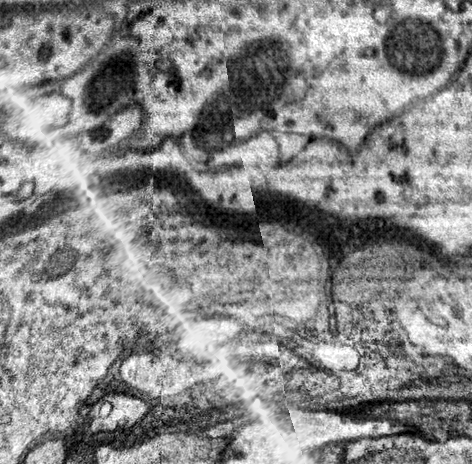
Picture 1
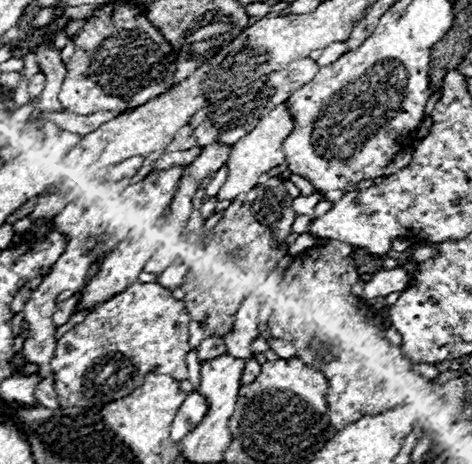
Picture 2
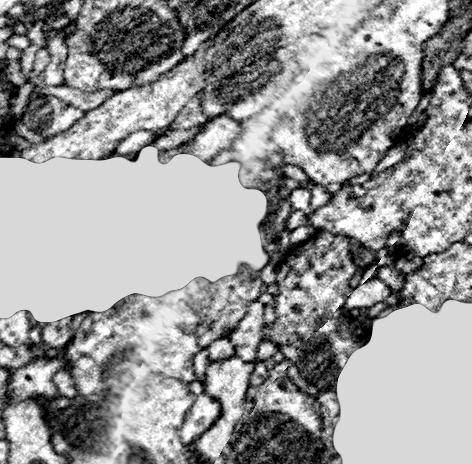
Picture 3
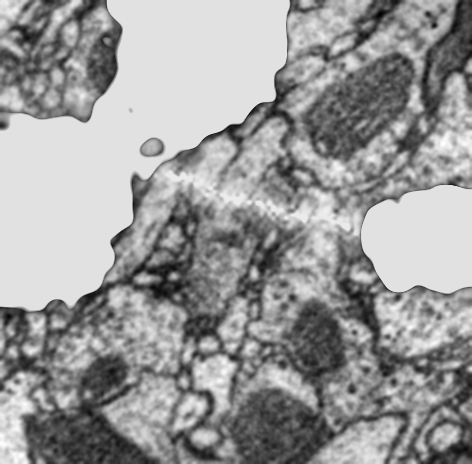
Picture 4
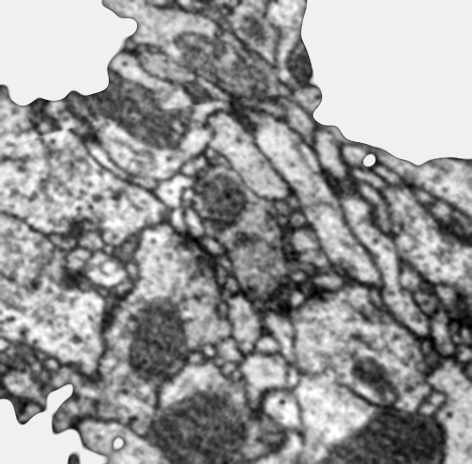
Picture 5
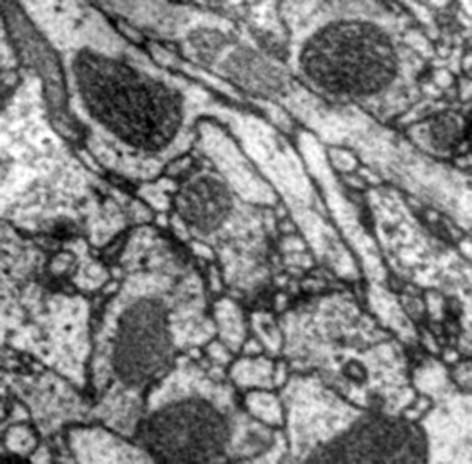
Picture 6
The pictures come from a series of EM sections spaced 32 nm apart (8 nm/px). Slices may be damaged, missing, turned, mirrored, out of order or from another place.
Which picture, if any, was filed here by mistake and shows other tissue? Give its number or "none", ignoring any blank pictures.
1

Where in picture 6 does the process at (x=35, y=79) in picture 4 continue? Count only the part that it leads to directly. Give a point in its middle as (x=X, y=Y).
(x=443, y=78)

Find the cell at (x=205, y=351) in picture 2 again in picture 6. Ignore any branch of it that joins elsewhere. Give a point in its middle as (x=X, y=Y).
(x=251, y=348)

